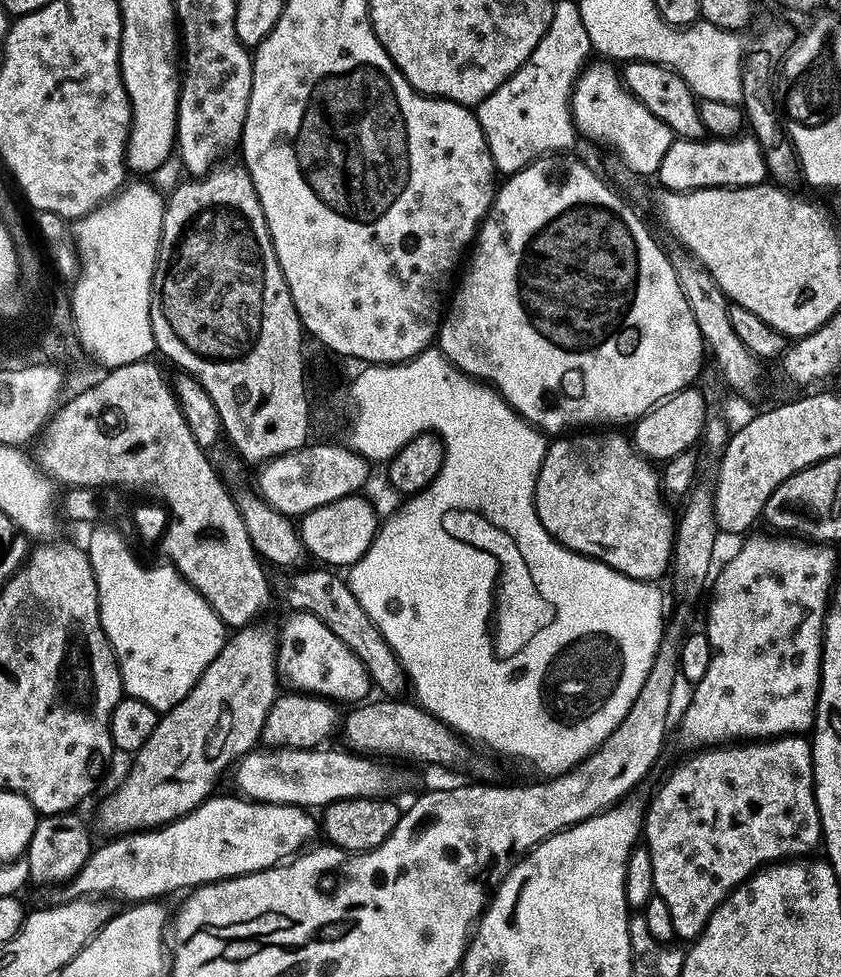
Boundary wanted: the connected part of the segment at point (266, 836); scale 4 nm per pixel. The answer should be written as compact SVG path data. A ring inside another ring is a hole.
M234 794L220 795L213 795L201 808L195 808L189 816L184 816L165 828L112 838L107 841L109 844L104 844L101 848L99 845L86 862L85 868L67 885L68 896L112 898L108 896L116 895L120 900L128 900L124 902L156 902L164 898L160 896L180 892L183 888L195 890L204 888L207 884L219 884L221 880L233 880L239 876L281 867L313 843L311 840L315 838L316 830L318 834L317 821L315 824L305 809L291 808L285 804L257 804L255 800L239 798Z

